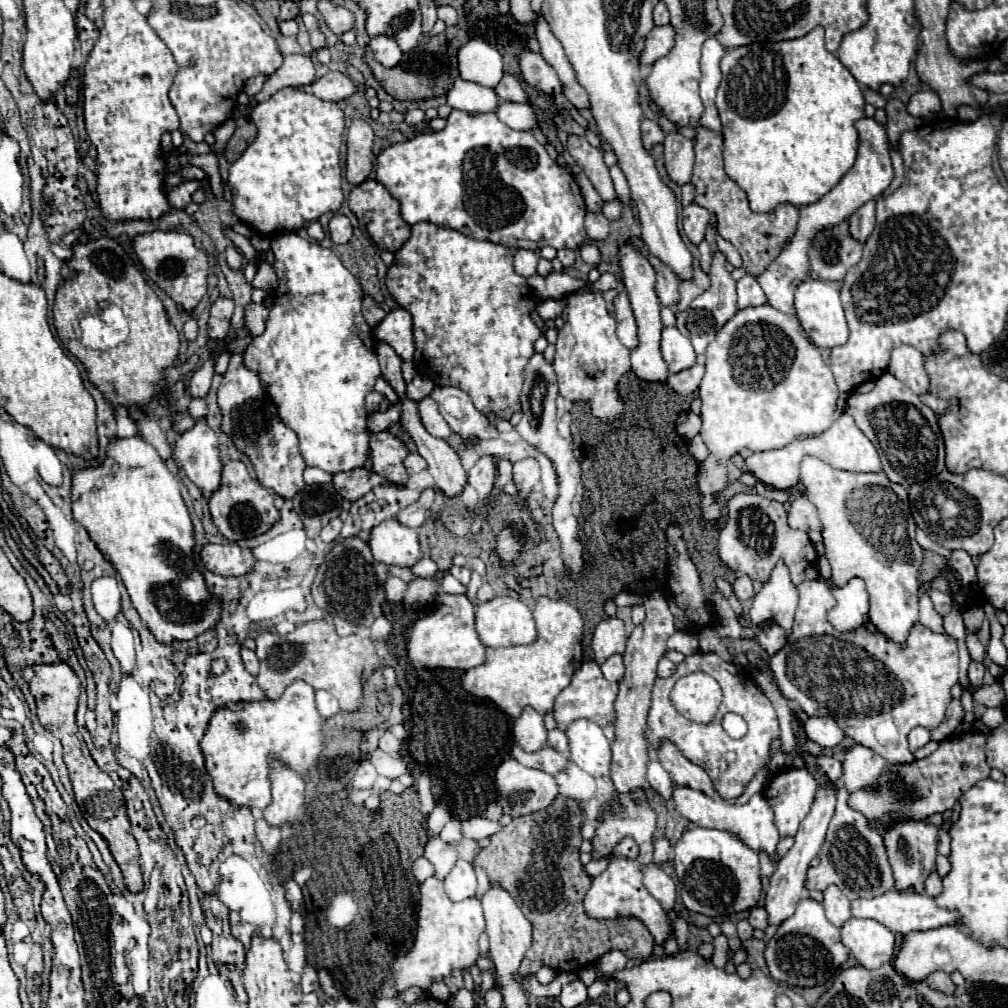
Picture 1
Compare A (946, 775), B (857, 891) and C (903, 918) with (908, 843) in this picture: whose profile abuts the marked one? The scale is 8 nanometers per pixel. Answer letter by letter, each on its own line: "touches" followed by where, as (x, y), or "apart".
A: touches (903, 820)
B: touches (887, 859)
C: touches (908, 891)

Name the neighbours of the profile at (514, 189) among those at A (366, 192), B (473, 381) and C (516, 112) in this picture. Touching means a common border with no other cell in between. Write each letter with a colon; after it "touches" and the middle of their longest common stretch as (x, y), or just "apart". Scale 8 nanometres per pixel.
A: touches (393, 197)
B: touches (464, 233)
C: touches (508, 125)

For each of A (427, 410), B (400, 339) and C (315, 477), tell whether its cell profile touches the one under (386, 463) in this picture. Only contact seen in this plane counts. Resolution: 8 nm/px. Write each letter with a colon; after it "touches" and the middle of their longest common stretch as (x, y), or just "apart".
A: apart
B: apart
C: apart

